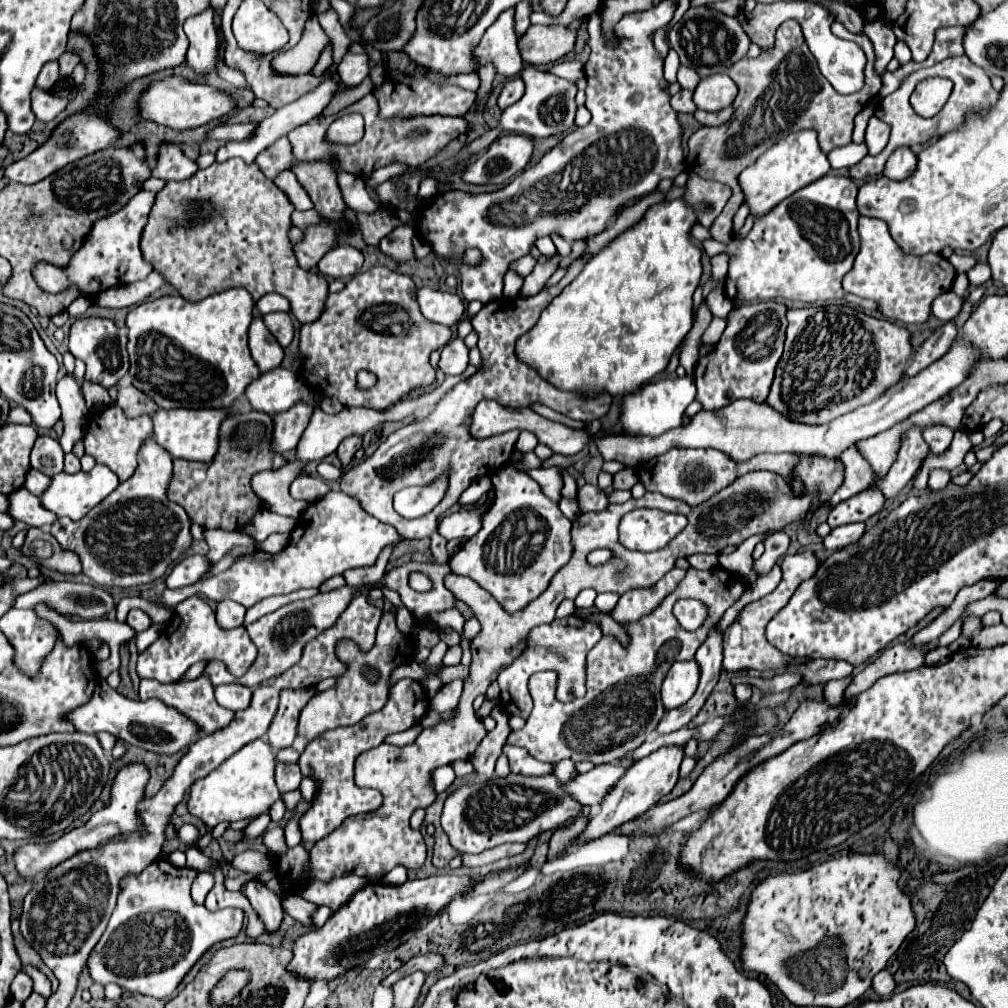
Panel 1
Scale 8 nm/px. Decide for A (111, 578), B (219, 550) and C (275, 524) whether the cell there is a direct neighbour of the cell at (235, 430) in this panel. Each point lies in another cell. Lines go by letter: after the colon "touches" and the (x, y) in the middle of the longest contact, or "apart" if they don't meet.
A: touches (176, 501)
B: touches (224, 530)
C: touches (252, 517)

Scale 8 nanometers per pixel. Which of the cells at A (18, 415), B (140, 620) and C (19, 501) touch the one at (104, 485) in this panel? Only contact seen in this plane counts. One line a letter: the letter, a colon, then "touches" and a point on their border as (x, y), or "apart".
A: apart
B: apart
C: touches (47, 508)

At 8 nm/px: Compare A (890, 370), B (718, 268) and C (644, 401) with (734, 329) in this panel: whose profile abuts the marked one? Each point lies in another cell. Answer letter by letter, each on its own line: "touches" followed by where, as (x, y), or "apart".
A: touches (784, 338)
B: apart
C: touches (695, 387)

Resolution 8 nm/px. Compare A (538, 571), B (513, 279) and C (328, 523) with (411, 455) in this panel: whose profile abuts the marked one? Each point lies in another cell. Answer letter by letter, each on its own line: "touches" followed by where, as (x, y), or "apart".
A: touches (501, 467)
B: touches (511, 297)
C: touches (370, 513)

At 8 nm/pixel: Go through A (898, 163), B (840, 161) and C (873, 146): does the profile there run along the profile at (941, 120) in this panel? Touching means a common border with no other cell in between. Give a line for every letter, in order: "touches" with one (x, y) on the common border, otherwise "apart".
A: touches (891, 154)
B: touches (858, 161)
C: touches (888, 137)

